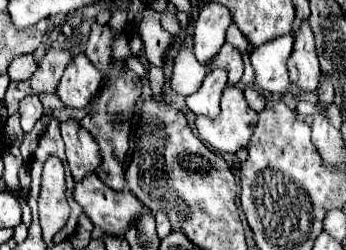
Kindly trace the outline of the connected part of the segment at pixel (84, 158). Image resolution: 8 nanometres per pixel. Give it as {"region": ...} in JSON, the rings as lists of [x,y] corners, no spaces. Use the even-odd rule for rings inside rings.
{"region":[[[69,119],[59,123],[61,137],[65,141],[65,153],[67,153],[67,163],[73,173],[75,181],[81,181],[85,173],[95,171],[101,163],[99,157],[99,147],[93,141],[93,137],[79,125],[79,121]]]}

